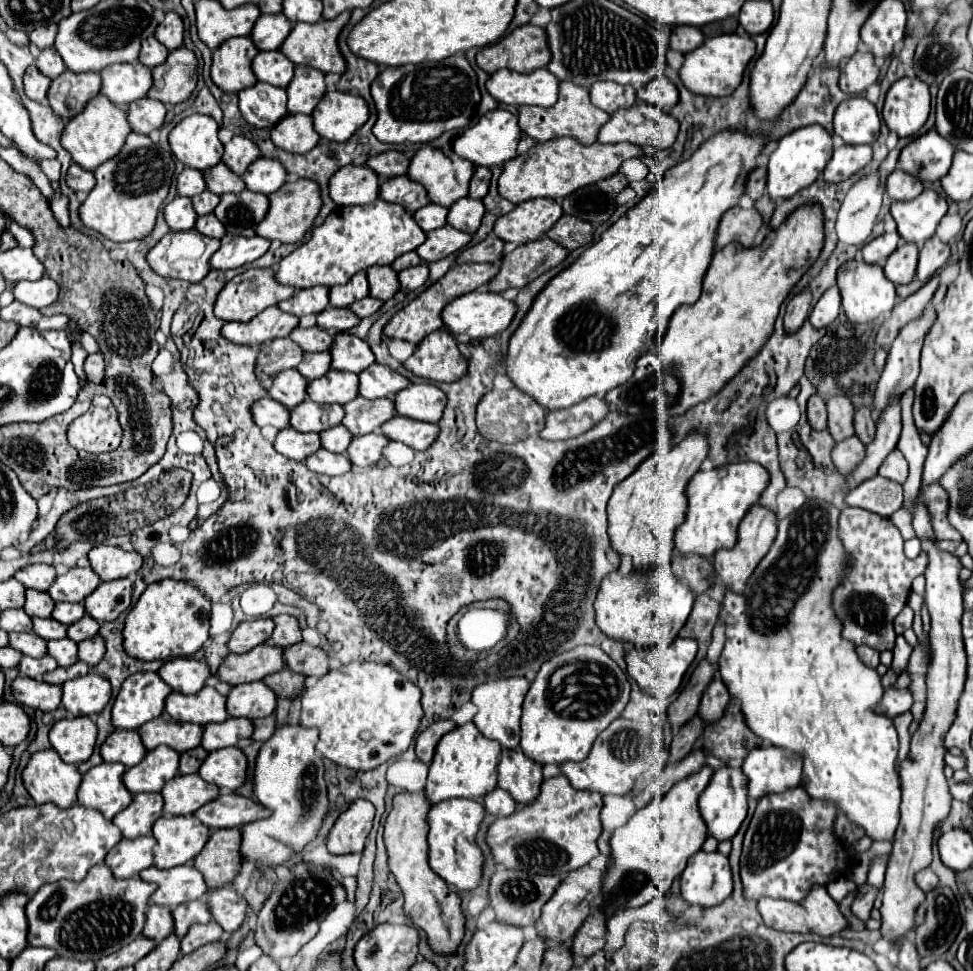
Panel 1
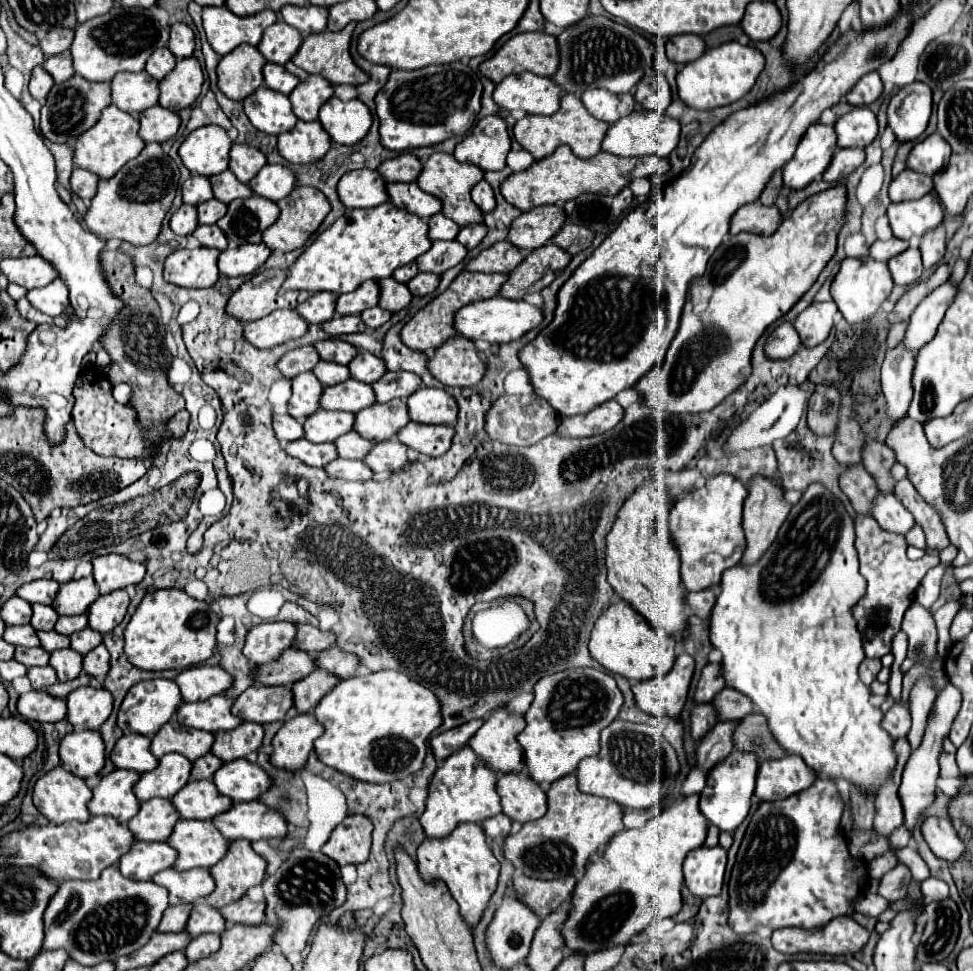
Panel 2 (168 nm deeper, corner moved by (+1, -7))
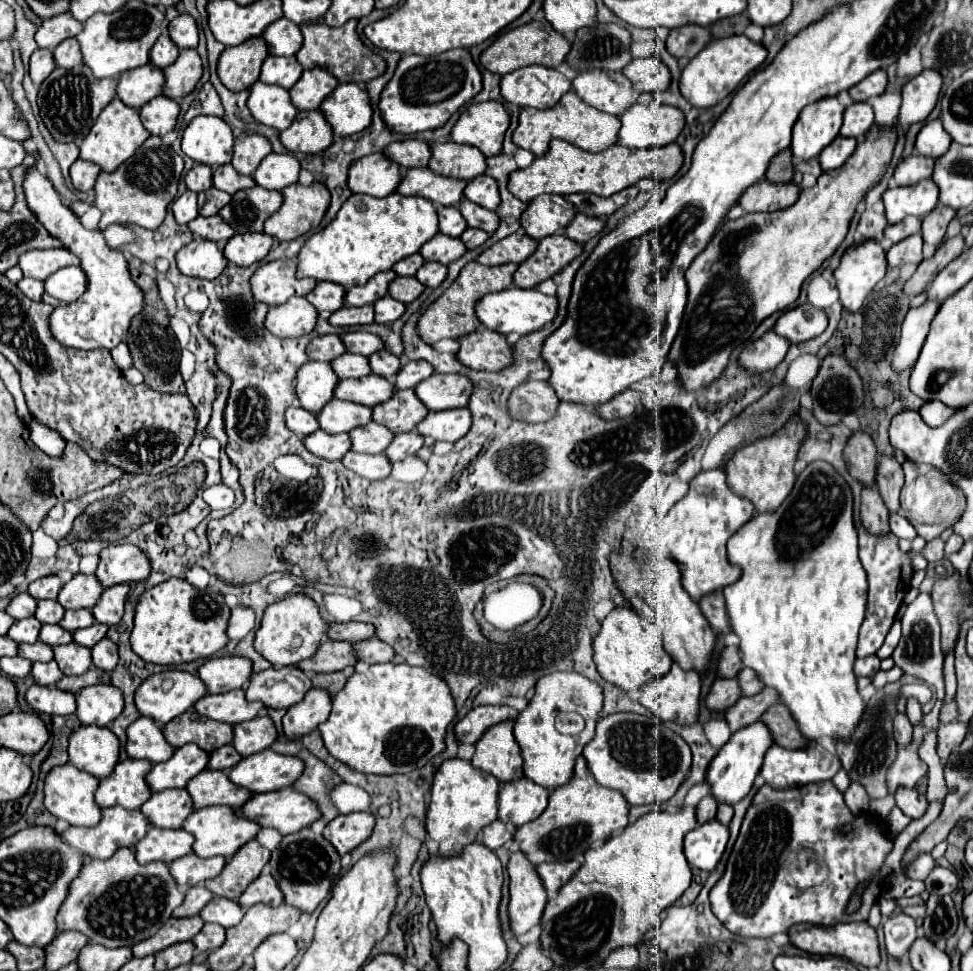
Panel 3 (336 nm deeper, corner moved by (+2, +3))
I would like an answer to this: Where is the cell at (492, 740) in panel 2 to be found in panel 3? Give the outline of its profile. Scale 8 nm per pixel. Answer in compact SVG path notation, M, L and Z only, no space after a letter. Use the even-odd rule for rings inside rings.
M504 720L504 722L498 722L494 726L490 726L482 738L476 742L476 752L472 756L472 764L474 768L478 770L484 770L484 772L490 772L494 778L498 778L500 782L508 782L508 780L516 780L516 778L522 778L522 752L516 744L516 738L514 738L514 732L512 732L512 726L514 722L512 720Z

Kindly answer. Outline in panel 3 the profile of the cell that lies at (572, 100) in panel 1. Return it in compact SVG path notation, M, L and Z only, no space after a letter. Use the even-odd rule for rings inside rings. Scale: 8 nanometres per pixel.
M572 90L566 92L560 102L548 110L532 110L532 108L522 108L518 116L518 126L514 130L514 144L518 148L530 150L536 156L542 156L548 150L550 140L560 138L566 140L582 150L588 152L602 152L608 146L616 142L616 132L620 130L620 120L614 116L608 116L588 104L584 104Z

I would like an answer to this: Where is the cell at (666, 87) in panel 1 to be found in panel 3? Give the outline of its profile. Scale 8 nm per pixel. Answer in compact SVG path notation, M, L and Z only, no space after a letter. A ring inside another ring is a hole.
M658 56L634 58L628 68L624 68L624 74L638 92L650 92L658 96L670 86L670 72Z

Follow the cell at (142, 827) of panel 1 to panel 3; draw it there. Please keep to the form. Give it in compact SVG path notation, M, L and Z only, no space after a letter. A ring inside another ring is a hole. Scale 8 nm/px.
M184 788L152 792L140 808L148 822L158 828L180 828L192 810L192 798Z

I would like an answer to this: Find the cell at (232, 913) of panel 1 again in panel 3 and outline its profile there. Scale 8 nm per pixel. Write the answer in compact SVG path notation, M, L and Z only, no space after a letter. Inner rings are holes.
M260 874L256 878L256 882L252 882L242 896L238 898L238 904L242 910L248 910L252 904L266 904L266 906L280 906L282 904L282 896L280 896L280 888L276 888L276 880L272 880L270 874Z

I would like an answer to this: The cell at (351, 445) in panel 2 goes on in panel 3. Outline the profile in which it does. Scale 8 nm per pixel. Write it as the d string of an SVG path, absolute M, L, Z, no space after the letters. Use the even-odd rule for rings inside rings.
M368 422L366 426L358 426L352 428L348 432L350 442L354 452L364 452L364 454L382 454L384 448L390 444L392 440L392 432L388 432L388 428L376 424L376 422Z

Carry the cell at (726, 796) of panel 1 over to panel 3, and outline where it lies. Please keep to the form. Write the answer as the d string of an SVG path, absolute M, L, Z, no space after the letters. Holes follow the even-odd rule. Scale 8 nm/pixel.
M754 722L752 726L742 728L740 732L734 732L708 766L706 782L710 784L710 796L718 804L728 804L728 806L738 804L750 792L770 744L772 744L772 736L768 736L768 728L764 728L764 724Z

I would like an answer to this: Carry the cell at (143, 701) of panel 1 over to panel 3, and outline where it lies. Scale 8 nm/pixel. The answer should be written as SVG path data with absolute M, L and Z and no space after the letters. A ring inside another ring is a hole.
M166 670L160 674L148 676L138 686L138 690L134 694L134 704L136 704L136 710L140 712L140 716L148 716L158 724L166 724L172 718L186 712L204 694L206 694L206 686L198 676L194 676L190 672L180 672L180 670Z

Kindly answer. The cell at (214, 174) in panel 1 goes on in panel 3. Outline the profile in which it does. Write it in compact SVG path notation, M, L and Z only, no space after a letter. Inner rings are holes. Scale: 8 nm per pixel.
M224 164L214 168L214 186L228 192L228 194L236 194L238 190L246 190L256 186L252 176L242 176L234 170L232 164Z

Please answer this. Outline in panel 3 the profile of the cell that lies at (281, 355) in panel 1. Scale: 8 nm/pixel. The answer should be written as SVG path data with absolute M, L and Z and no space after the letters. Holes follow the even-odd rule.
M328 334L328 336L316 336L314 340L310 340L306 354L310 360L334 360L336 356L344 354L344 346L340 344L338 334Z

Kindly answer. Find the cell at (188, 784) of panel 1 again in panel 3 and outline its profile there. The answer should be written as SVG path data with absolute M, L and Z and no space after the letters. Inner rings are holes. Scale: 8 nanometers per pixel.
M204 770L196 778L192 778L186 786L194 808L204 808L212 804L224 804L230 808L238 808L250 798L250 792L232 784L222 770Z

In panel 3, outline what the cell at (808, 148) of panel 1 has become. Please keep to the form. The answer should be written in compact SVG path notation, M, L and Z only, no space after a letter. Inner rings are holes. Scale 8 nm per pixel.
M820 100L812 108L800 112L792 130L792 154L798 160L810 160L818 156L836 136L842 124L844 106L832 100Z

